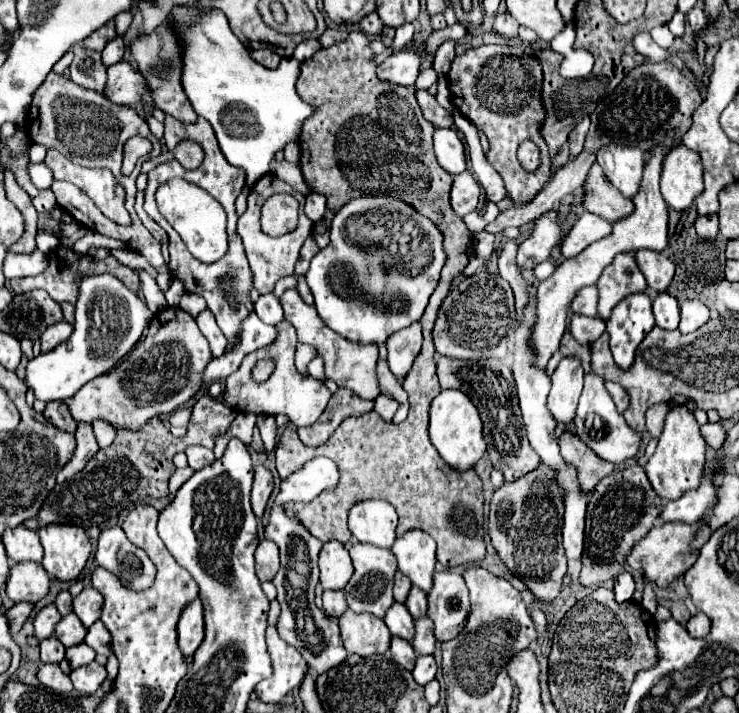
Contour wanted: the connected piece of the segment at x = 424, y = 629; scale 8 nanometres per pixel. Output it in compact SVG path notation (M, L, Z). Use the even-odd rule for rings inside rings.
M428 616L416 620L416 636L412 640L416 654L434 654L436 638L434 638L434 624Z

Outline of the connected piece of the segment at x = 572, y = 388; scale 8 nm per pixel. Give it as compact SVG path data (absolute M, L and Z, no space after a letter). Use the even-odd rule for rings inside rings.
M576 356L562 358L552 374L552 390L548 394L548 408L558 424L574 420L578 396L582 392L582 366Z

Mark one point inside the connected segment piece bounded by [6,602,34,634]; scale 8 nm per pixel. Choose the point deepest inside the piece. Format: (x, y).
(17, 615)

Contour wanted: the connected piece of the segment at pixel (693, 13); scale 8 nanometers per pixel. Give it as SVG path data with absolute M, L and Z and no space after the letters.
M698 6L692 8L686 18L688 18L688 22L690 22L690 26L694 28L696 34L702 34L706 30L706 14L704 14L702 8L698 8Z

